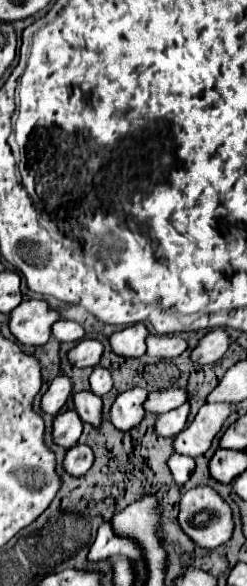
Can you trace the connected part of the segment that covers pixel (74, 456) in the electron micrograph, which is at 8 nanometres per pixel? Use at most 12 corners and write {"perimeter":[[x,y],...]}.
{"perimeter":[[75,445],[65,453],[63,469],[73,477],[93,465],[93,451]]}

